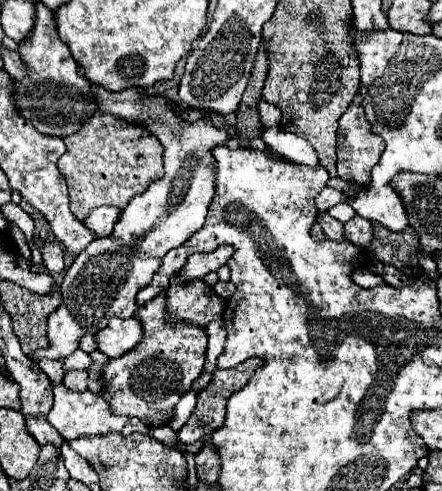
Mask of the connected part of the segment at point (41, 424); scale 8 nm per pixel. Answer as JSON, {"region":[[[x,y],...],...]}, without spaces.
{"region":[[[26,417],[26,431],[30,435],[34,435],[34,439],[40,443],[40,445],[46,445],[46,443],[58,443],[58,447],[64,443],[62,435],[58,435],[58,431],[54,431],[54,427],[50,427],[50,421],[46,417],[40,417],[40,419],[34,419],[34,417]]]}

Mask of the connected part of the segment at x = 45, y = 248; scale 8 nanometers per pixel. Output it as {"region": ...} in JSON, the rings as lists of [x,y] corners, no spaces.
{"region":[[[46,241],[42,245],[42,259],[44,259],[44,267],[50,271],[50,273],[62,273],[66,269],[64,265],[64,247],[58,243],[58,241]]]}

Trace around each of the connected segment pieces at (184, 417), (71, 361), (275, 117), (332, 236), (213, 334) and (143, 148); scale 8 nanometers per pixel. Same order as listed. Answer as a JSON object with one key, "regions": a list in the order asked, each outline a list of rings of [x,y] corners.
{"regions":[[[[188,391],[188,393],[182,395],[182,399],[176,403],[174,415],[172,415],[172,419],[170,419],[168,425],[170,425],[174,431],[180,431],[182,425],[188,421],[190,413],[194,411],[194,407],[196,407],[196,393],[194,393],[194,391]]],[[[80,349],[74,351],[74,355],[64,359],[64,369],[66,371],[70,371],[70,369],[84,369],[84,371],[88,371],[90,365],[92,365],[92,357],[88,353],[80,351]]],[[[264,99],[258,101],[258,111],[260,111],[260,120],[265,128],[279,126],[282,113],[274,105],[267,103]]],[[[328,213],[318,215],[318,225],[324,229],[324,233],[330,241],[344,241],[346,239],[344,237],[344,225],[340,221],[332,219]]],[[[222,319],[210,323],[210,327],[206,327],[206,335],[208,335],[208,346],[204,369],[206,369],[208,373],[214,373],[214,371],[218,369],[218,367],[216,367],[216,357],[218,357],[220,351],[224,349],[224,337],[226,337],[226,331],[224,331],[224,325],[222,325]]],[[[96,113],[64,143],[66,153],[58,159],[58,169],[68,183],[70,209],[78,221],[100,205],[124,209],[132,197],[144,193],[152,181],[164,175],[160,141],[148,129],[116,115]]]]}

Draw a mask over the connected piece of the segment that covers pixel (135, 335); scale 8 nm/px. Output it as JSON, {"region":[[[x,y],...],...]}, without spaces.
{"region":[[[136,317],[130,319],[110,319],[110,323],[94,335],[98,351],[102,351],[106,357],[122,357],[130,347],[142,339],[142,325],[138,323]]]}

